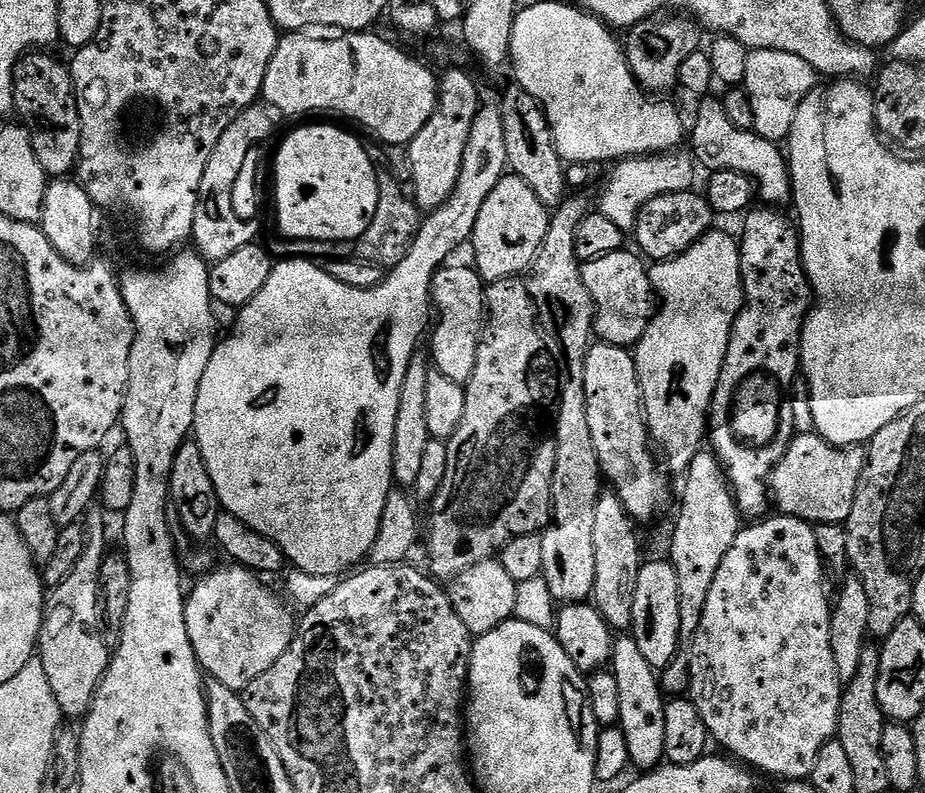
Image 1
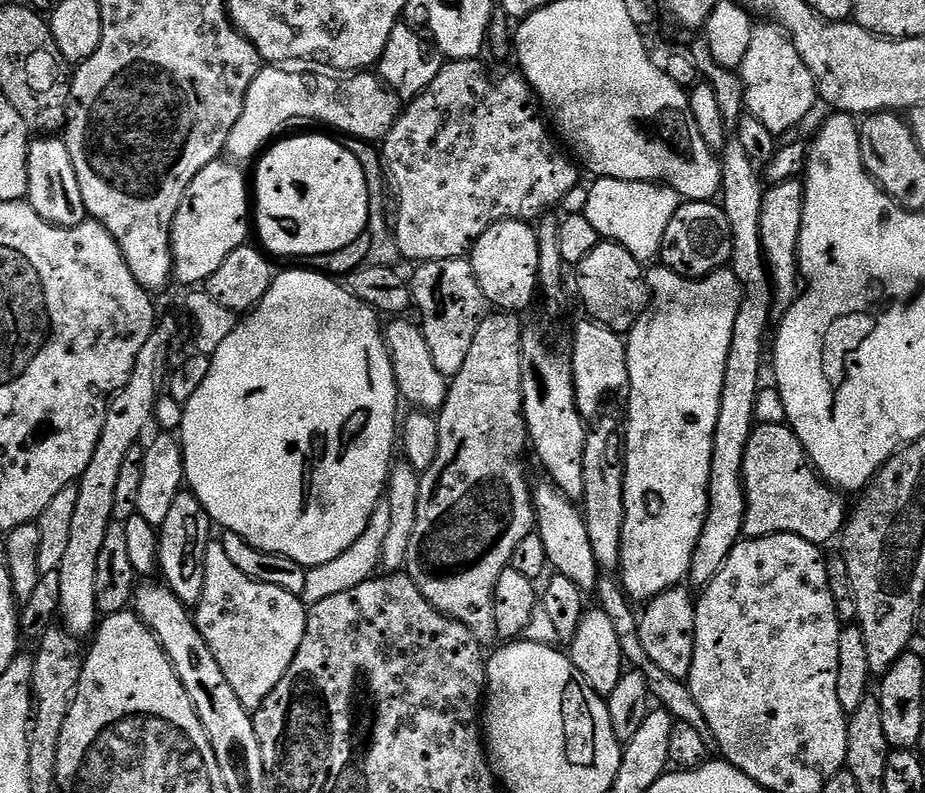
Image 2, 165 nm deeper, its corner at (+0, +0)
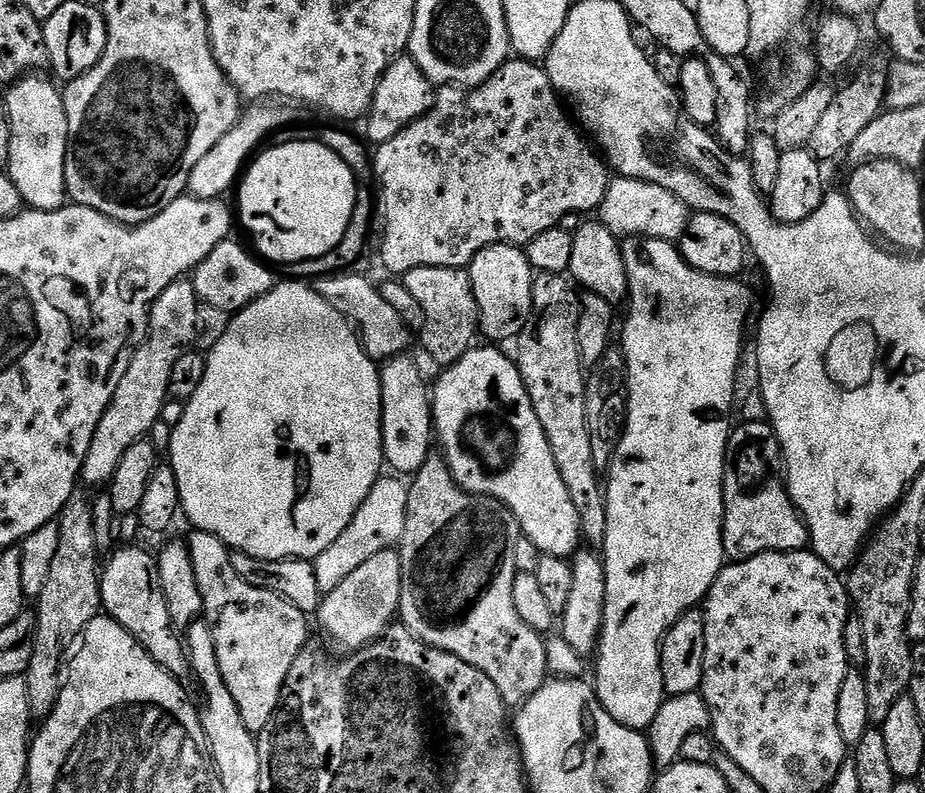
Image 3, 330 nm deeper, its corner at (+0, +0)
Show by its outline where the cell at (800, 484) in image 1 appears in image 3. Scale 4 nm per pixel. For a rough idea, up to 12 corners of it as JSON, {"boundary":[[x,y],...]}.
{"boundary":[[741,423],[724,463],[724,554],[803,552],[772,425]]}

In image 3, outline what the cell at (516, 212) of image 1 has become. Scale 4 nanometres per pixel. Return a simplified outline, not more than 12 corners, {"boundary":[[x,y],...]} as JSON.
{"boundary":[[491,244],[466,269],[485,341],[532,319],[527,251]]}

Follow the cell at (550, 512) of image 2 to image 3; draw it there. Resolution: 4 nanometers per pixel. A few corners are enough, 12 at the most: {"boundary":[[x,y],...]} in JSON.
{"boundary":[[469,348],[430,395],[459,488],[541,554],[580,515],[515,359]]}

